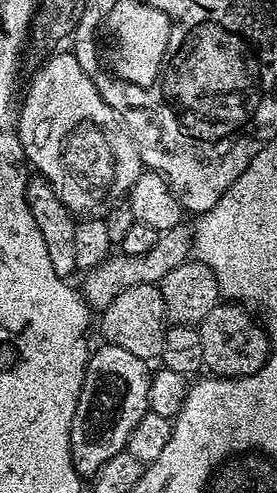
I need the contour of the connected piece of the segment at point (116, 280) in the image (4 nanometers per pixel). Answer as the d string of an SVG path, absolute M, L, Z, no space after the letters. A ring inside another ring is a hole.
M185 222L176 225L174 231L165 232L159 238L158 243L152 249L148 249L148 253L143 255L123 255L114 253L103 260L102 263L94 268L87 270L81 277L82 287L80 286L80 294L86 301L87 307L91 312L101 313L105 311L107 305L114 300L124 289L128 289L132 285L140 285L141 283L161 284L164 277L168 277L168 273L172 273L172 269L176 269L176 265L187 262L192 255L192 231Z

